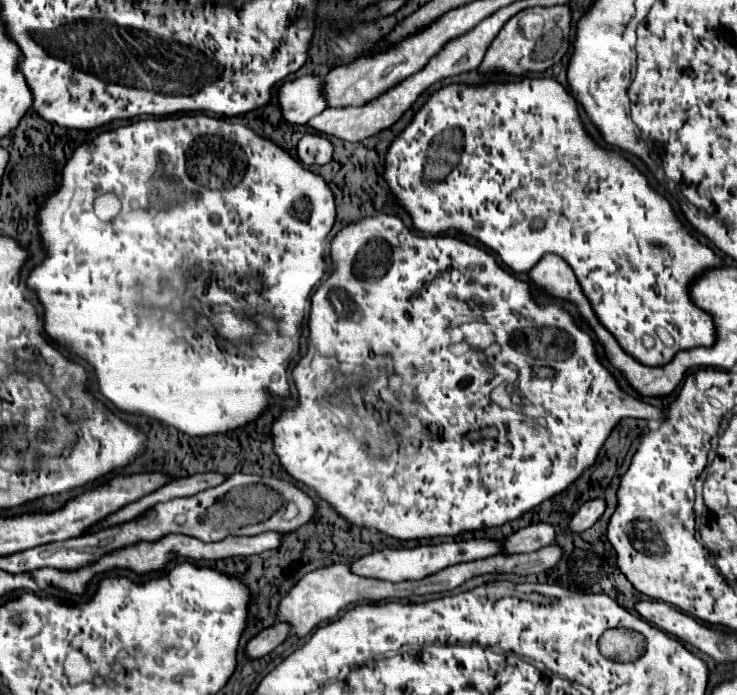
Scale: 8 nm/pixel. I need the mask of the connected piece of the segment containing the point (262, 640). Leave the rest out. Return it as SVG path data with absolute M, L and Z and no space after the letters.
M273 624L269 628L261 630L253 640L249 640L243 654L247 658L253 658L253 660L263 658L269 652L273 652L287 636L289 636L289 626L287 624Z

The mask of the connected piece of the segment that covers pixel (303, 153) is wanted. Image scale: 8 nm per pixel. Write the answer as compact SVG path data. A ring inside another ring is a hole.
M313 132L313 134L305 134L299 144L297 144L297 156L299 156L299 162L305 164L305 166L323 166L327 162L331 162L331 156L333 156L333 146L331 142Z

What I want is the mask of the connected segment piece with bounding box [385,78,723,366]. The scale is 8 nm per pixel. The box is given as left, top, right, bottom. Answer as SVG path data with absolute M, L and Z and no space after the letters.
M523 78L515 84L485 84L485 86L465 86L465 84L453 84L437 90L431 94L427 104L415 114L413 122L395 138L387 152L387 170L385 178L389 182L389 188L397 196L399 204L407 208L407 212L413 218L413 226L427 234L445 234L449 228L461 230L481 244L485 244L489 250L493 250L497 256L501 256L503 264L509 266L513 272L529 272L541 256L559 254L575 272L585 296L591 300L593 310L597 312L601 324L609 328L609 332L617 338L617 342L625 348L625 352L633 354L633 358L641 360L649 366L661 366L667 364L679 350L695 348L695 346L711 346L715 342L715 328L707 314L703 314L687 294L689 284L703 272L703 268L715 268L721 262L719 256L713 254L711 248L701 244L697 238L693 238L685 226L677 220L671 204L657 194L647 178L623 156L603 150L597 146L589 134L585 132L579 114L577 114L577 102L567 94L567 90L555 82L553 78Z

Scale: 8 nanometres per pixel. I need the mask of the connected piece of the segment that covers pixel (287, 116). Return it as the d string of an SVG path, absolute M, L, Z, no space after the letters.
M301 76L285 82L277 90L277 102L281 118L289 124L305 124L317 112L325 110L325 98L321 94L319 76Z

